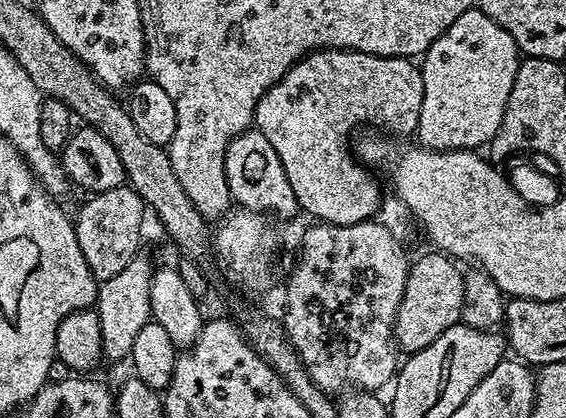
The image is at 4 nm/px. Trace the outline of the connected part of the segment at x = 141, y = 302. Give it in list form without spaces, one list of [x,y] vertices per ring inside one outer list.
[[[136,256],[129,260],[123,271],[102,282],[99,288],[97,309],[101,320],[101,344],[103,357],[108,363],[119,362],[122,358],[124,361],[130,355],[133,340],[137,340],[137,332],[141,332],[141,328],[145,328],[145,324],[152,321],[149,288],[153,265],[151,266],[149,259],[143,257]]]

